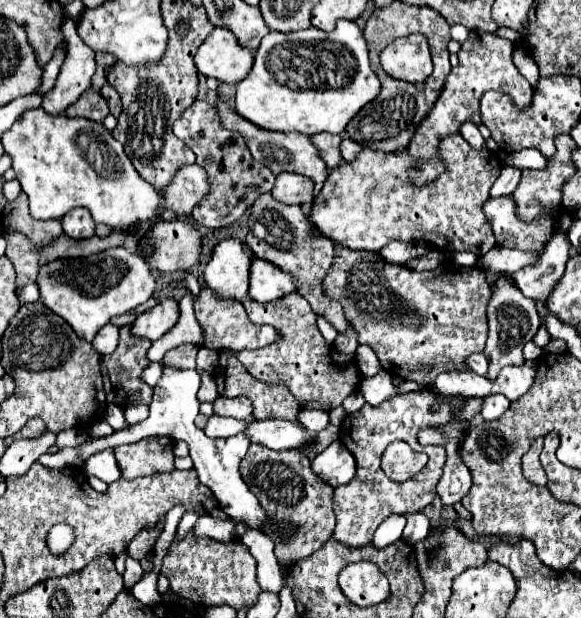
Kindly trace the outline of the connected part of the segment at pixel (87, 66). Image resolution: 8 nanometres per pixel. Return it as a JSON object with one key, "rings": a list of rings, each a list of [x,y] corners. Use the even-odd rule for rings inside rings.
{"rings":[[[65,17],[61,29],[67,41],[67,57],[55,81],[55,87],[43,95],[41,107],[49,115],[63,115],[65,109],[73,105],[73,101],[77,101],[77,97],[81,97],[81,93],[91,87],[91,77],[97,67],[95,51],[81,41],[75,23]]]}

